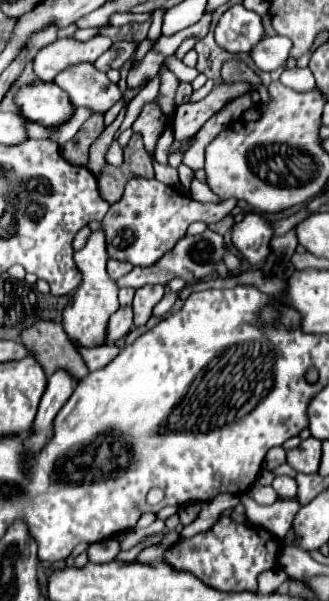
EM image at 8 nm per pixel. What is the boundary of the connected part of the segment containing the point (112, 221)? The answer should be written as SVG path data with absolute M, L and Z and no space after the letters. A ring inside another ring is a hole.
M130 179L126 183L124 195L114 203L106 217L102 219L102 229L106 233L106 249L112 259L130 261L132 265L148 267L154 265L164 253L168 253L184 235L190 223L203 221L207 225L225 218L234 207L236 199L219 203L200 203L186 193L172 189L156 179Z

